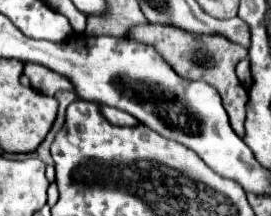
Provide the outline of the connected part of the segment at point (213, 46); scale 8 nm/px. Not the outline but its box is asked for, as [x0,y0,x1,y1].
[128,25,248,137]

